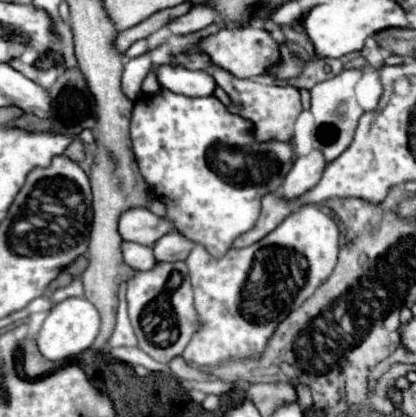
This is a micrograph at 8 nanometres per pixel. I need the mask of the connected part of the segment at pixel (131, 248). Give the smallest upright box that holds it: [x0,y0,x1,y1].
[121,242,157,270]

